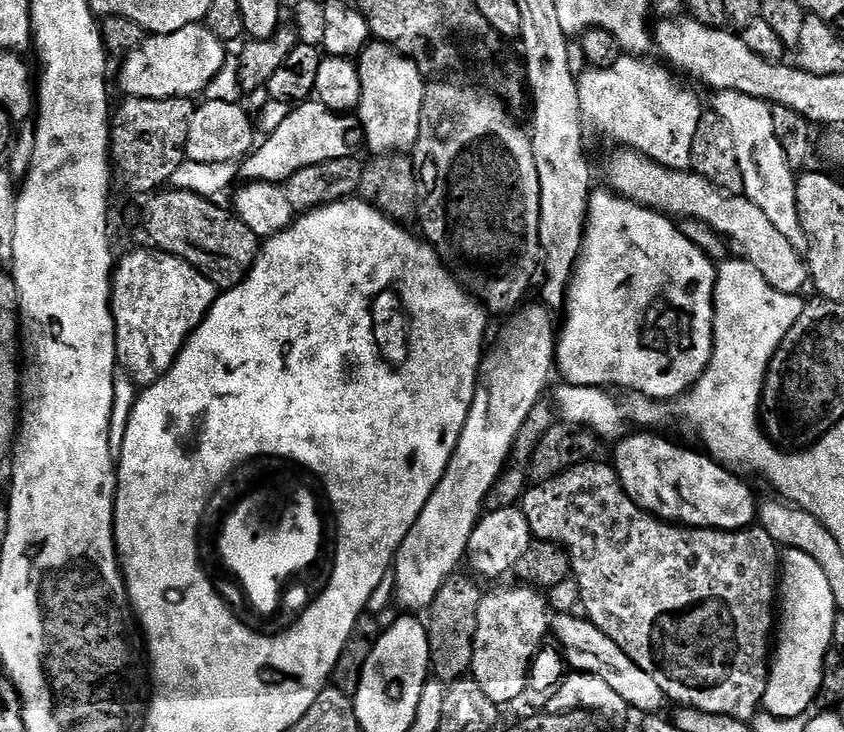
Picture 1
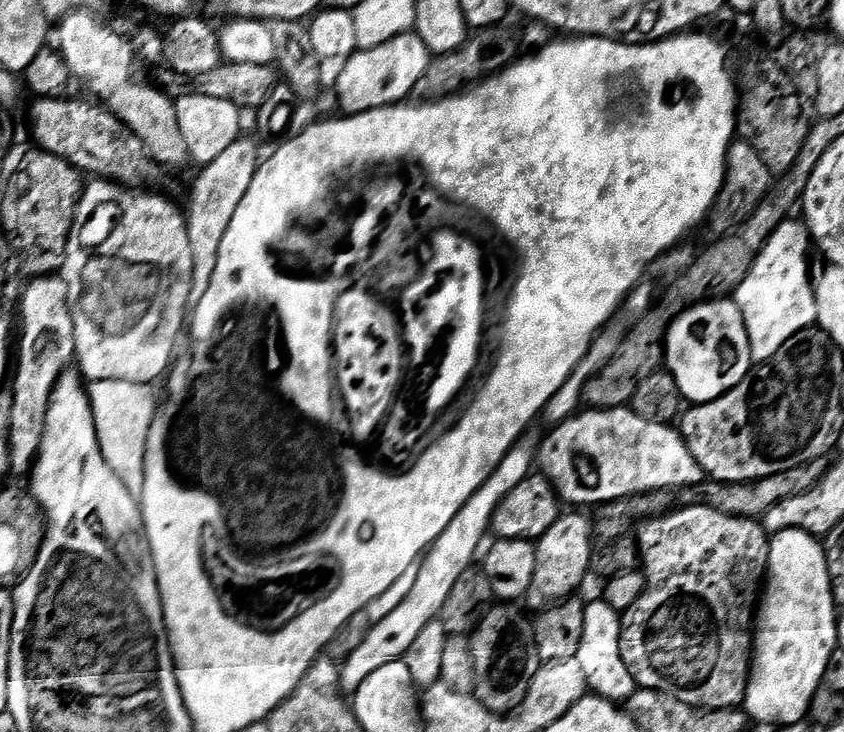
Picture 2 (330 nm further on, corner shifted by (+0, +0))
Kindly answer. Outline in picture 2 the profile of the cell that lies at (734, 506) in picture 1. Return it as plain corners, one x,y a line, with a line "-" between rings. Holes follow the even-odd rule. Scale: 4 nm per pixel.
628,406
581,411
557,424
548,434
540,448
538,444
538,468
547,476
561,501
565,505
572,504
568,506
599,506
608,504
611,500
638,496
642,492
690,488
703,484
706,480
702,466
698,464
694,454
690,454
683,436
675,427
642,418

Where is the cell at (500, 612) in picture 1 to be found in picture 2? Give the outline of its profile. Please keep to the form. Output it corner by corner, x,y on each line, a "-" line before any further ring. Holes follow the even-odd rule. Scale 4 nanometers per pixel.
572,510
569,514
561,514
542,534
536,545
536,565
534,566
534,582
530,582
530,590
526,603
535,610
543,610
567,600
572,592
592,568
592,520
579,516
579,511

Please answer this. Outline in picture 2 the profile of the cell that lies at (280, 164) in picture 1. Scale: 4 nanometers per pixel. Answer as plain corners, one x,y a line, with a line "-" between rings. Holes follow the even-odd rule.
415,31
404,32
390,38
382,46
361,48
343,61
340,77
336,80
336,96
345,113
369,112
375,108
385,108
388,104
407,101
415,93
422,74
426,74
434,59
426,42

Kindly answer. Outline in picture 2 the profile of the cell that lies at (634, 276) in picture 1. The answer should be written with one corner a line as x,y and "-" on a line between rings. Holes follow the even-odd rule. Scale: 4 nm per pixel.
713,298
685,308
669,324
662,351
681,397
692,404
717,400
745,380
754,367
746,322
732,298

